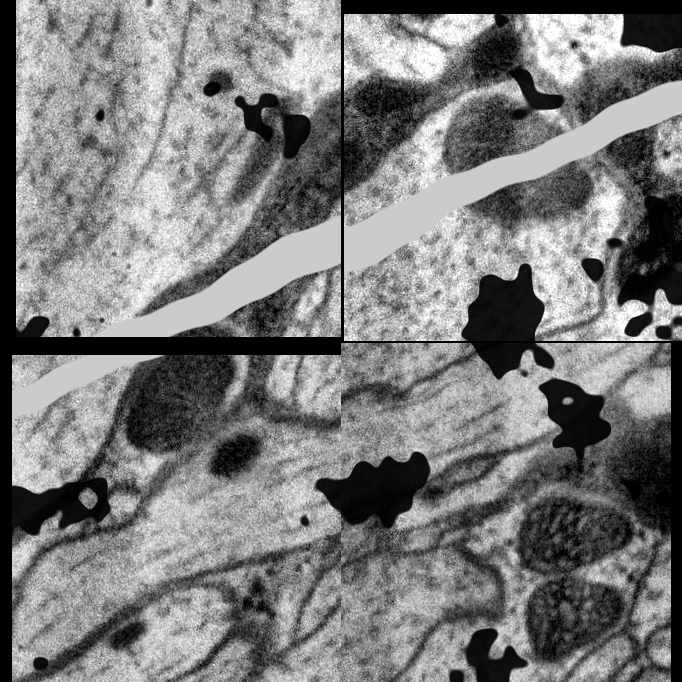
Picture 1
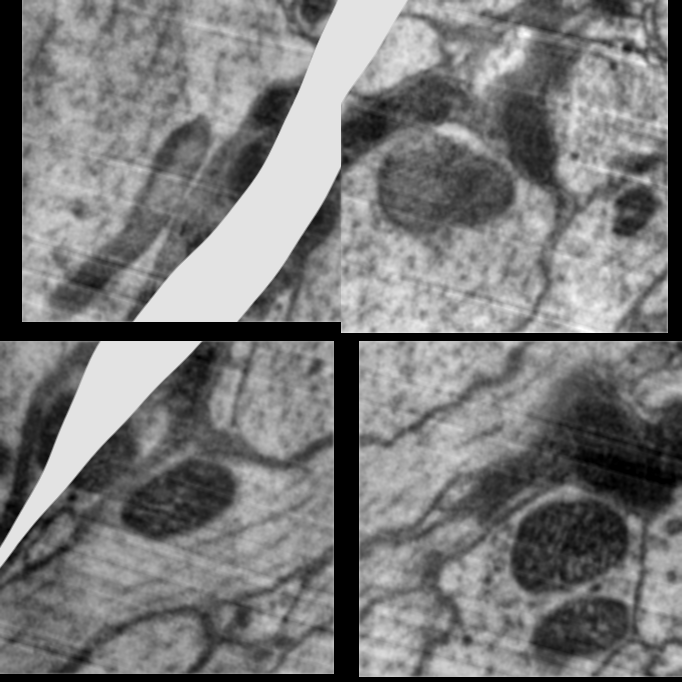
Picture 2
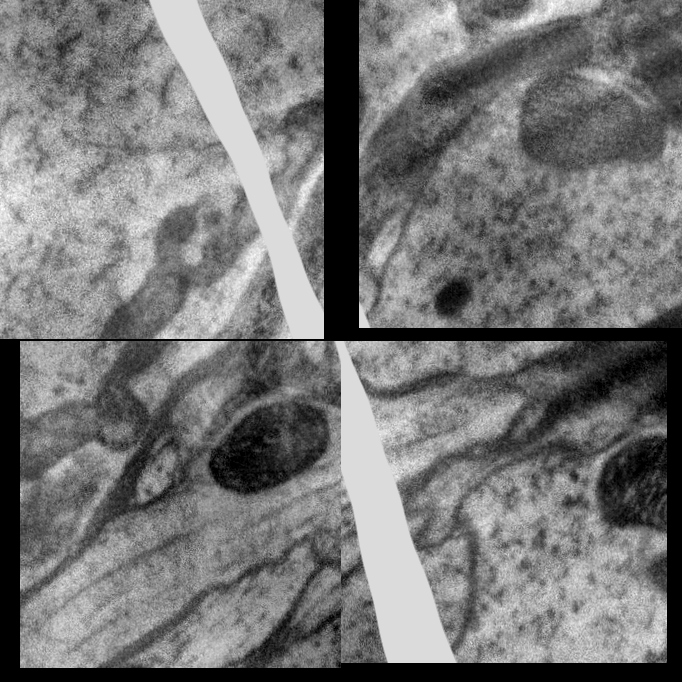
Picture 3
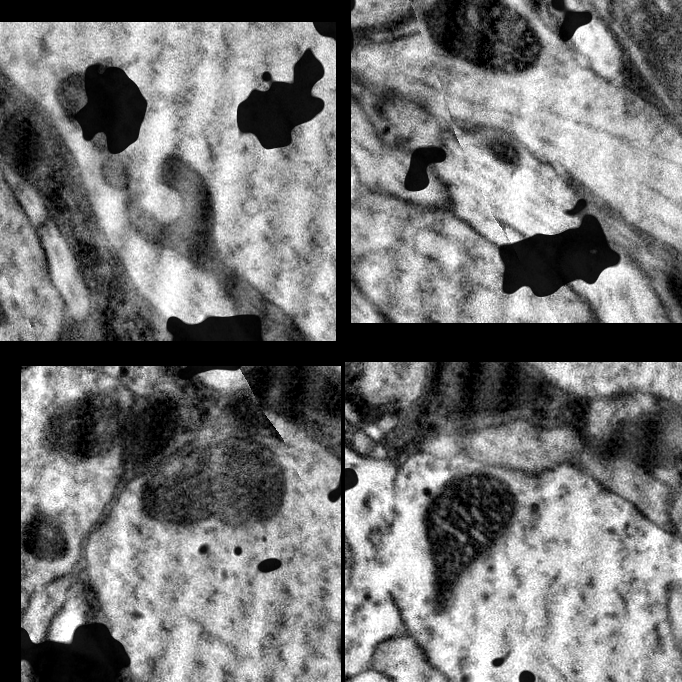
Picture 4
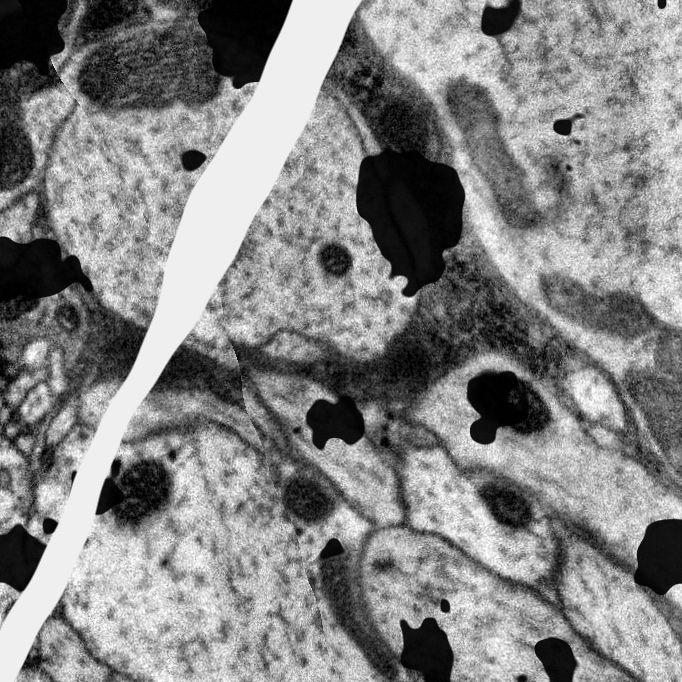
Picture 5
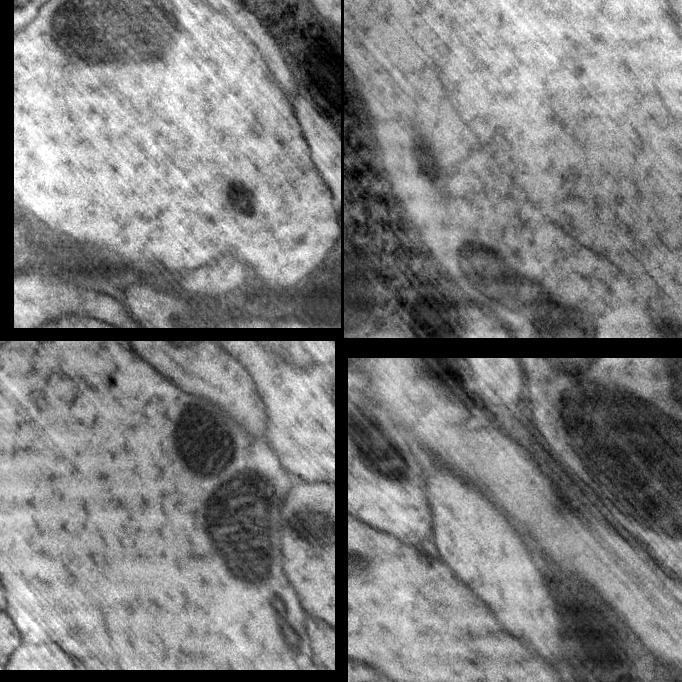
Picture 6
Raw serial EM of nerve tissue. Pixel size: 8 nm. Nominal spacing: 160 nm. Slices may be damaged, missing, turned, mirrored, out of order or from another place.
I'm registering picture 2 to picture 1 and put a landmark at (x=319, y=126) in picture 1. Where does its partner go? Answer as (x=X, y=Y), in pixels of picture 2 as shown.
(x=219, y=162)

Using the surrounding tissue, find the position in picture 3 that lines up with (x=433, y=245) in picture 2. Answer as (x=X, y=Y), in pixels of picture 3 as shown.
(x=576, y=194)

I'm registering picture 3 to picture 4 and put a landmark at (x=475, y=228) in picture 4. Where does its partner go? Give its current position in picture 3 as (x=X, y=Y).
(x=308, y=608)

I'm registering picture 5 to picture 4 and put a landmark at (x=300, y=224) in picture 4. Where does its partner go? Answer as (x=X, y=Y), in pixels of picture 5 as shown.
(x=667, y=211)

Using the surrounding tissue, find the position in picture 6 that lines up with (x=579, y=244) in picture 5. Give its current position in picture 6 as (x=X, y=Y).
(x=491, y=210)

